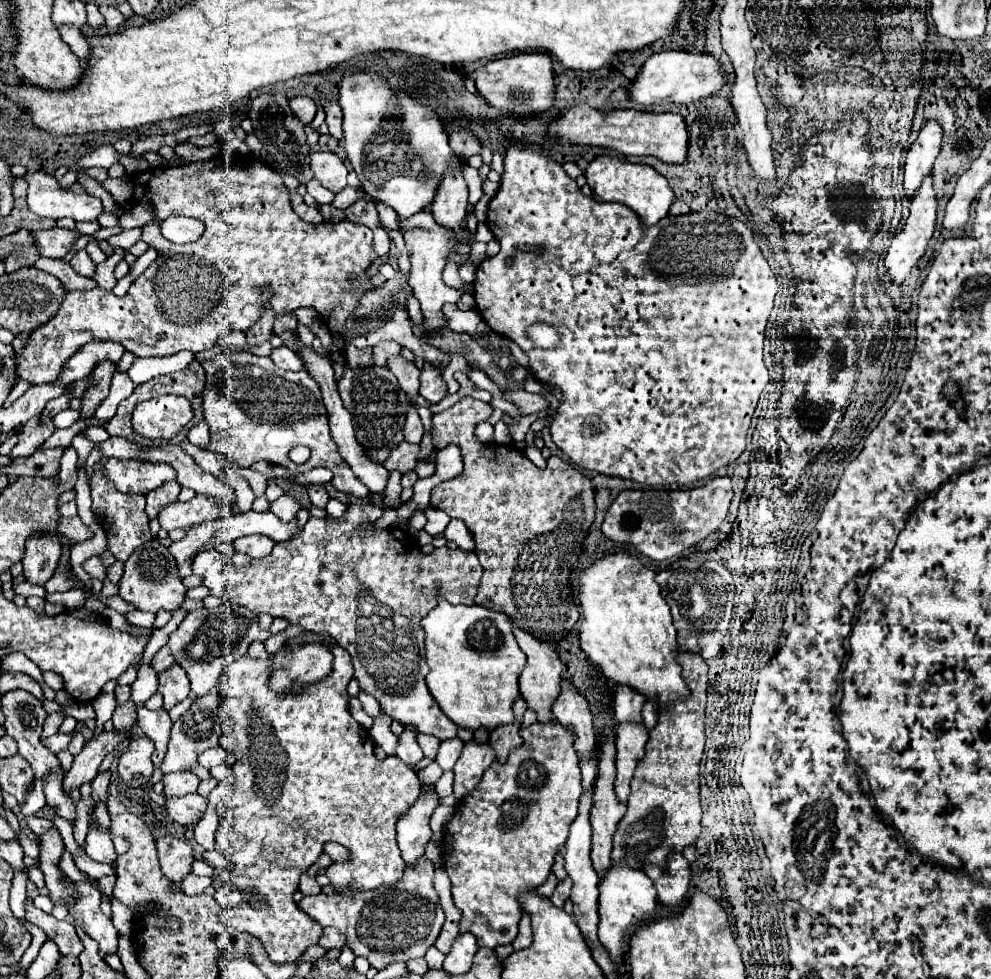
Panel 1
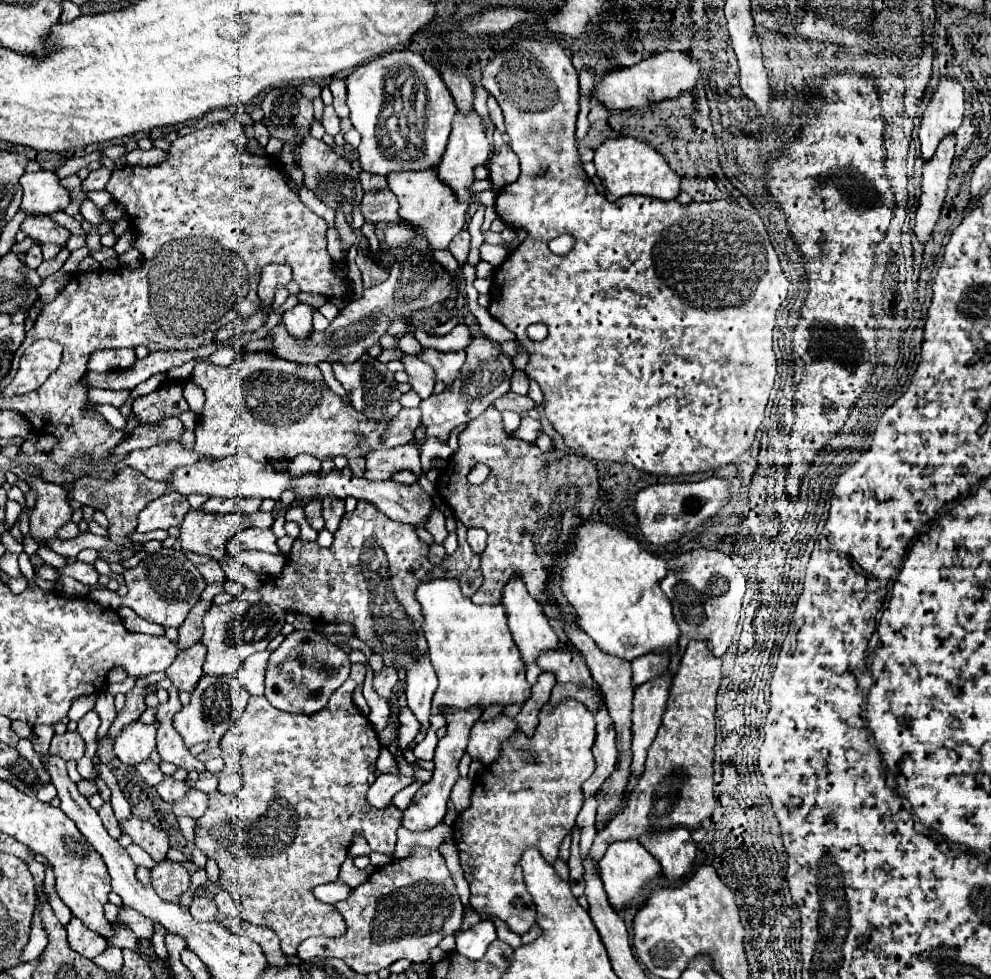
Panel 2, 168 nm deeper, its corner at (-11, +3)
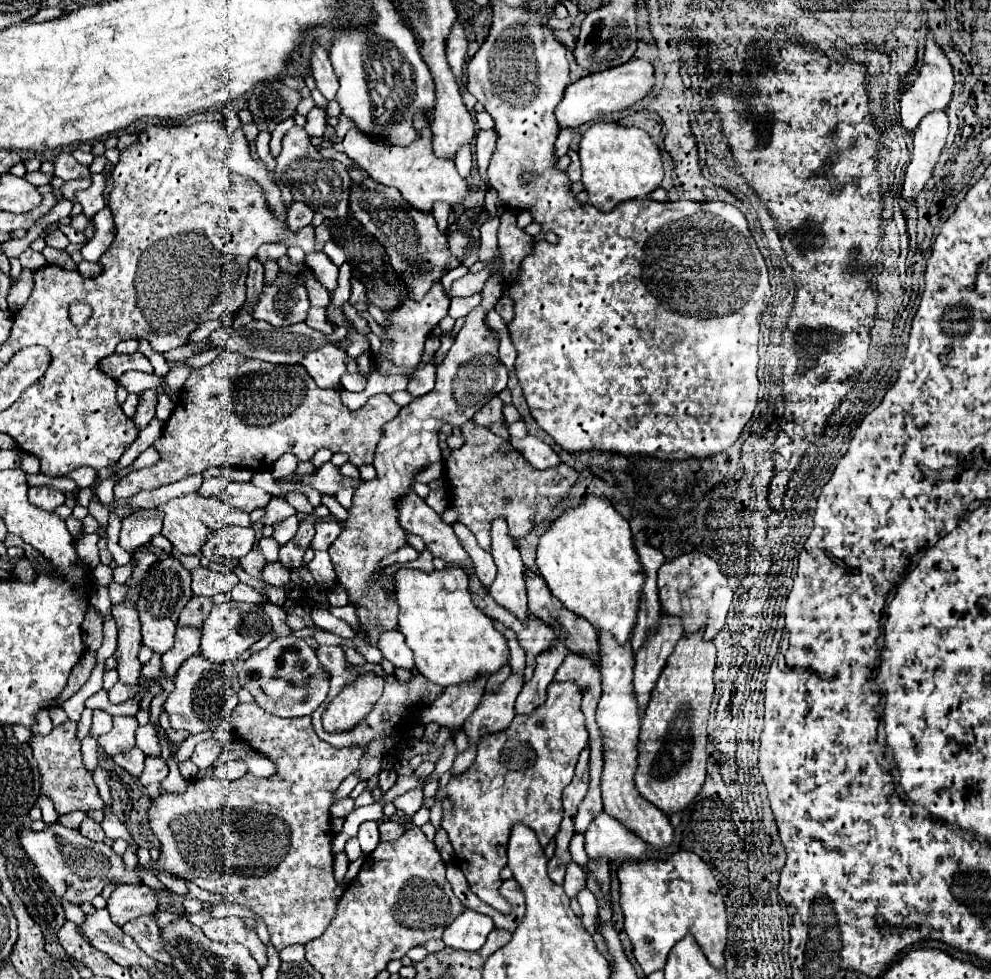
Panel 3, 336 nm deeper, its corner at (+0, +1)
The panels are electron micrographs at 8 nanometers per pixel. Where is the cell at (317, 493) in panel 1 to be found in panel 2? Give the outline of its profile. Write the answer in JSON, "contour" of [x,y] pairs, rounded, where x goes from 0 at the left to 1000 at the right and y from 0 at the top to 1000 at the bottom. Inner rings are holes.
{"contour":[[[326,509],[326,531],[328,539],[336,545],[342,539],[342,533],[348,525],[348,511],[344,509]]]}

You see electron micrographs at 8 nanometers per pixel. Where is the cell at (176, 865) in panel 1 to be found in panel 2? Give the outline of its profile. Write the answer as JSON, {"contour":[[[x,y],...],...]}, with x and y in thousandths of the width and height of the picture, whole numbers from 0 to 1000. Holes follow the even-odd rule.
{"contour":[[[166,878],[164,883],[152,889],[152,905],[158,915],[169,921],[181,921],[185,911],[191,909],[191,903],[191,891],[183,883],[177,883],[173,878]]]}

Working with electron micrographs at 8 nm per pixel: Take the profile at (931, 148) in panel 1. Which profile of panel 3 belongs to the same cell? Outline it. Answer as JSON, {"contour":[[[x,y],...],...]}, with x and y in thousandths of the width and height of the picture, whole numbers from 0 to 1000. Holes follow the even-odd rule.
{"contour":[[[936,37],[936,41],[934,41],[934,53],[932,53],[932,65],[928,69],[928,78],[908,98],[908,125],[910,125],[910,129],[920,137],[924,133],[924,127],[928,127],[928,123],[932,118],[936,118],[936,114],[955,112],[957,106],[959,106],[959,102],[961,102],[961,88],[963,88],[961,67],[957,63],[957,59],[953,57],[953,53],[947,49],[947,45],[940,41],[940,37]]]}

